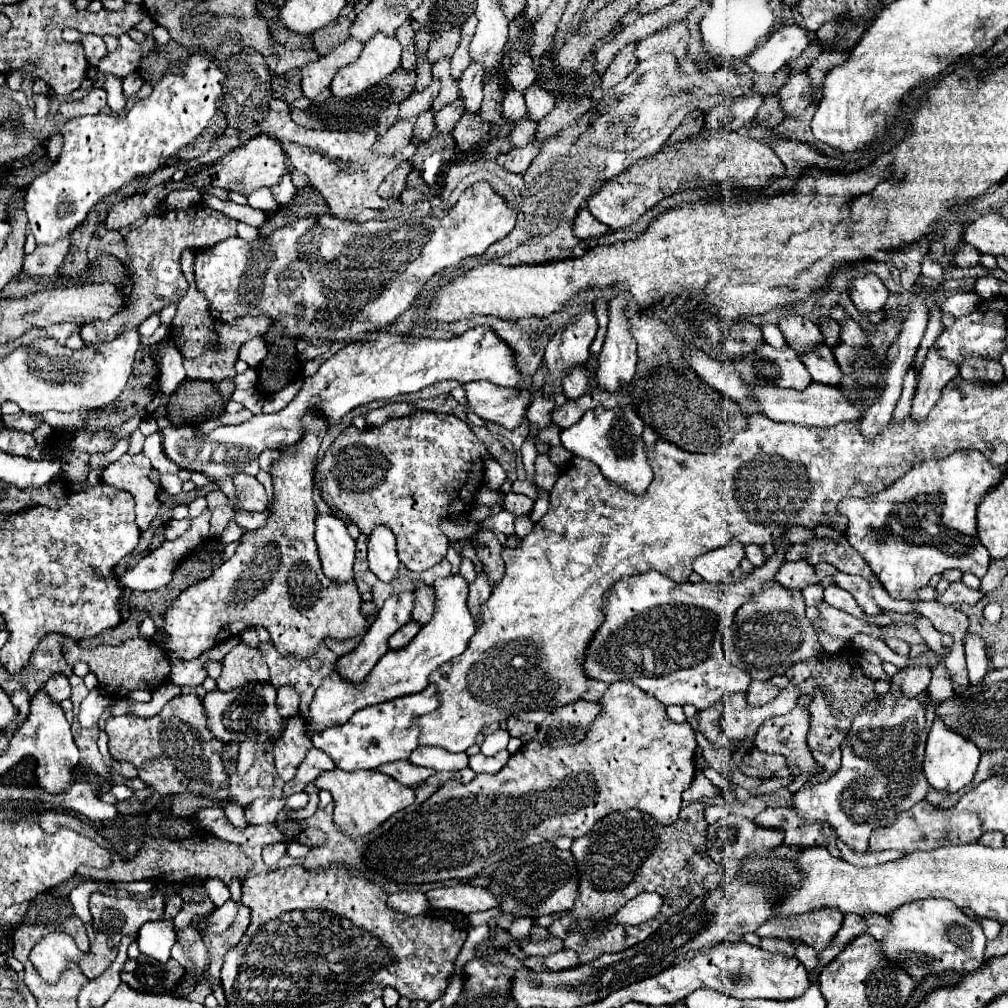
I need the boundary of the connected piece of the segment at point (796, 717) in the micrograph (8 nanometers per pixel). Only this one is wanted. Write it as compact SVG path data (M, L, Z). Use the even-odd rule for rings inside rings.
M795 705L795 709L787 715L781 715L781 717L773 717L769 721L763 723L761 731L757 731L757 737L755 737L755 747L759 751L775 751L775 753L781 753L787 757L787 763L791 767L791 771L795 775L807 775L807 773L815 773L817 771L817 763L807 747L807 729L809 729L809 709L805 705Z

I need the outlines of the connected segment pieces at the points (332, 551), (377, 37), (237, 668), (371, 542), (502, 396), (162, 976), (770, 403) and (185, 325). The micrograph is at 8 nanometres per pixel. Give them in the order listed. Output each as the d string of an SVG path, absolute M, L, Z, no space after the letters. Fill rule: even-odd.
M317 515L315 541L321 553L323 573L327 573L327 577L333 577L337 583L353 579L355 541L349 535L345 523L335 515Z
M375 33L355 63L341 67L331 83L335 97L359 95L399 67L401 45L395 37Z
M241 641L225 655L223 671L217 679L217 687L221 691L227 691L247 681L261 681L261 683L269 681L269 667L259 647L251 647Z
M375 525L373 531L367 537L369 547L369 569L381 579L391 581L397 575L397 569L401 565L397 551L395 551L395 535L387 525Z
M487 381L463 385L467 391L467 409L485 421L499 423L507 429L515 429L531 405L533 391L529 389L507 389Z
M139 955L135 959L125 961L123 981L135 991L165 993L179 983L183 973L185 969L175 959L167 963L159 963L159 961L151 961L151 957Z
M811 383L807 389L781 389L777 385L747 385L753 391L753 403L771 419L777 423L791 423L791 425L803 425L803 427L831 427L843 421L855 421L861 417L861 413L849 403L849 399L837 389L823 383Z
M185 251L181 257L181 269L189 283L187 293L179 301L177 315L173 319L171 335L183 357L199 357L209 341L209 329L213 325L211 313L207 313L207 299L199 295L193 279L195 251Z

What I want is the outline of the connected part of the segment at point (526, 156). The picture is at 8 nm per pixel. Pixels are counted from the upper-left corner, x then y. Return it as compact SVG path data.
M539 139L529 143L523 149L511 149L503 167L513 171L513 173L523 173L531 165L531 161L539 155L539 149L541 149L541 141Z

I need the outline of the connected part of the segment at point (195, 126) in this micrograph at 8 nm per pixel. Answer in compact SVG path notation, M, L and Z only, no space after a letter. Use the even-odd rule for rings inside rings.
M193 53L181 73L165 73L163 79L153 85L149 97L137 99L125 119L119 119L117 115L83 115L67 121L59 131L63 135L63 149L55 165L43 175L39 175L27 187L25 195L25 211L37 245L55 243L57 239L73 231L79 223L83 223L83 219L95 207L95 203L109 195L113 189L123 187L137 175L155 173L165 163L165 159L177 157L177 151L181 147L193 143L193 139L207 127L209 119L217 111L215 101L223 93L225 77L227 73L215 59L211 59L209 55Z

